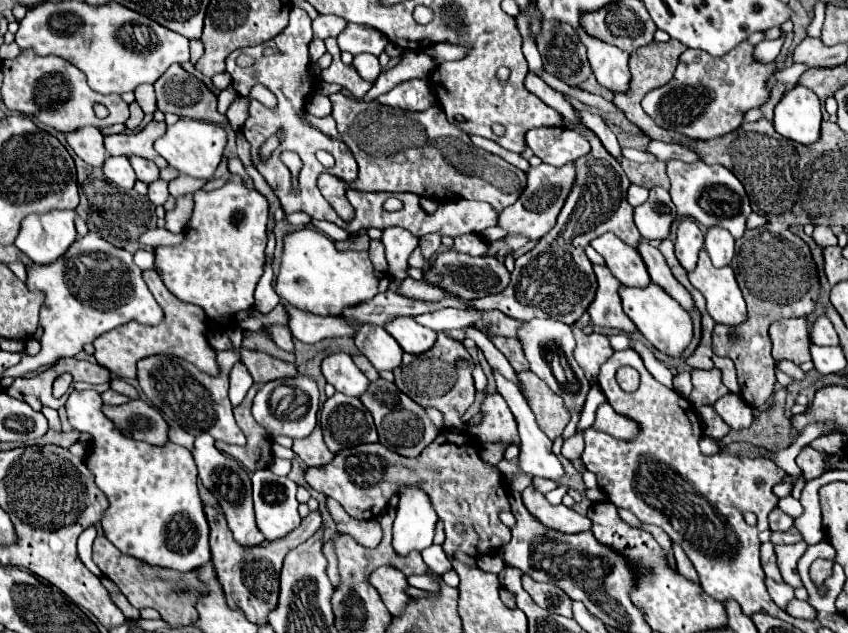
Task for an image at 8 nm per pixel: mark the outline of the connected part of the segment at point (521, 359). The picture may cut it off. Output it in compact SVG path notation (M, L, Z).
M495 335L495 337L491 337L491 341L495 343L497 349L501 349L501 353L507 357L507 361L511 363L511 367L513 367L515 371L525 371L525 369L529 369L529 367L527 367L529 363L527 363L527 359L525 359L525 355L523 355L521 345L517 343L517 339Z

